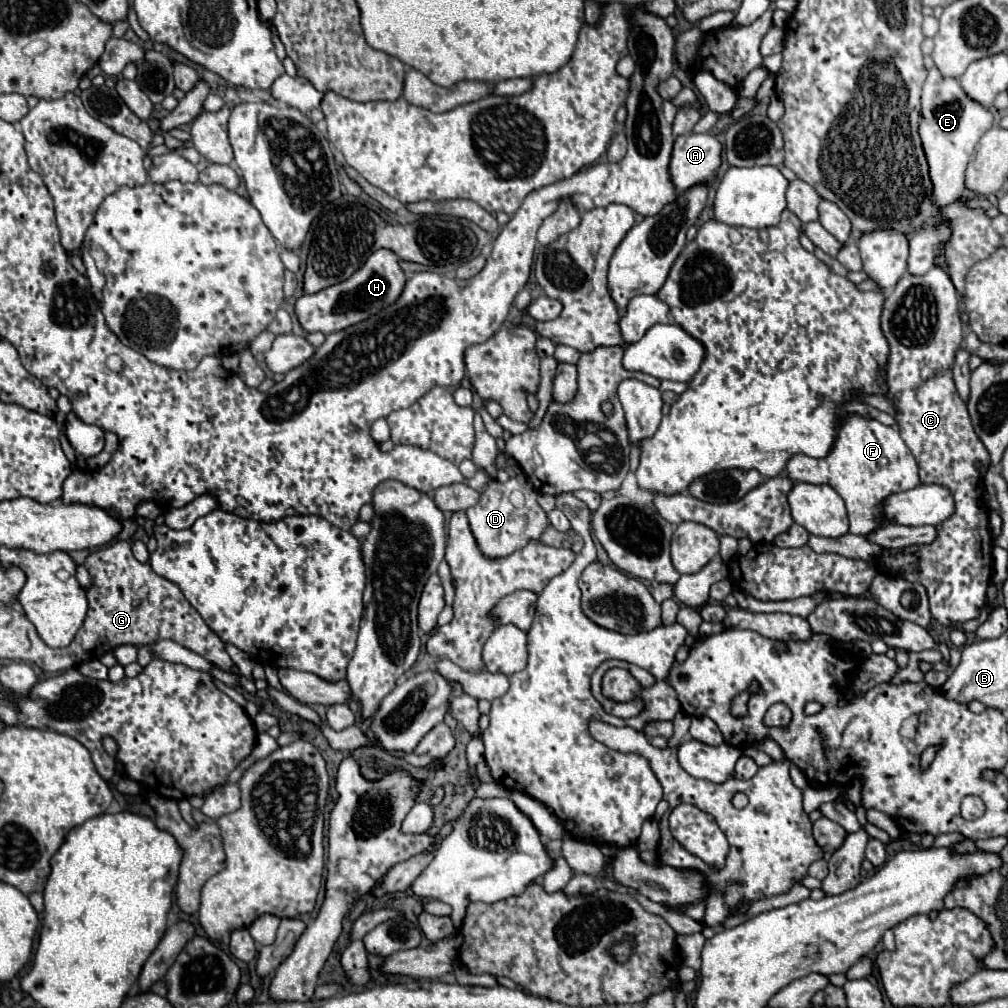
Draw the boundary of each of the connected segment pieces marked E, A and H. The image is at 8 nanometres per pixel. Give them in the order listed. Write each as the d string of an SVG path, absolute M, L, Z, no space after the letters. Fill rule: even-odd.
M937 68L929 70L929 76L921 94L921 124L919 136L929 162L929 174L933 182L935 204L945 206L967 192L965 188L965 168L973 154L975 144L993 126L993 112L983 108L979 102L971 100L959 80L945 78Z
M683 134L677 136L671 152L671 162L669 162L669 176L671 182L679 192L685 192L693 184L707 184L715 178L715 170L721 164L721 144L715 136L711 134Z
M379 248L365 260L363 268L359 268L359 272L349 276L347 280L323 288L323 292L303 294L301 298L297 298L295 314L305 332L323 332L327 336L353 324L359 324L375 312L395 304L395 300L405 288L405 282L407 278L399 266L399 258L395 256L395 252Z

